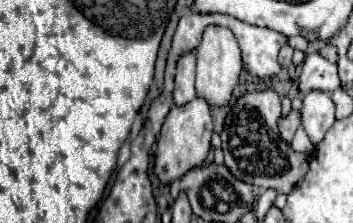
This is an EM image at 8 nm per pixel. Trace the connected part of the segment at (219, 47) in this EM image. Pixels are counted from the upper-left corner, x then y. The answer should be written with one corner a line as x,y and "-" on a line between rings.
210,25
204,31
202,43
196,51
196,95
200,99
204,99
212,109
228,105
232,99
234,87
238,83
240,71
242,71
242,59
240,59
240,49
238,49
236,37
226,27

